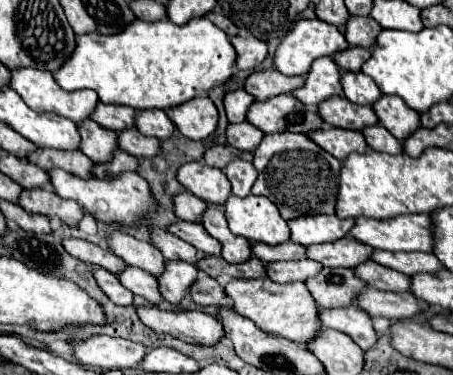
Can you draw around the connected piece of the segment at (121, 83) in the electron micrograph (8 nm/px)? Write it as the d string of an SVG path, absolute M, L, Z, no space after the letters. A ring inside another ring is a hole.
M205 16L191 18L183 26L169 20L133 20L117 34L103 36L91 32L77 36L77 46L55 72L55 80L63 90L95 90L105 104L123 104L135 110L167 110L195 98L199 90L211 90L215 84L227 82L235 58L237 54L229 36L215 28Z

